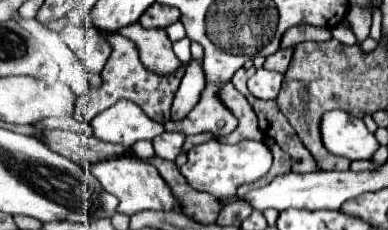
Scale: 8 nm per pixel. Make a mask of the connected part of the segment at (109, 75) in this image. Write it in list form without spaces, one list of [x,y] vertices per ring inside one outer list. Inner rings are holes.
[[[98,32],[112,48],[112,54],[102,70],[102,86],[98,90],[88,90],[86,96],[80,96],[78,98],[78,104],[76,104],[76,114],[74,118],[78,122],[90,122],[96,114],[100,114],[102,110],[110,108],[114,102],[118,102],[120,98],[128,98],[132,102],[136,102],[152,120],[156,122],[166,122],[170,118],[170,106],[172,106],[172,98],[180,86],[180,78],[184,74],[184,64],[178,72],[170,74],[170,76],[158,76],[158,74],[152,74],[152,72],[146,72],[144,66],[140,64],[138,60],[138,52],[136,52],[136,46],[124,38],[122,34],[118,32]]]

